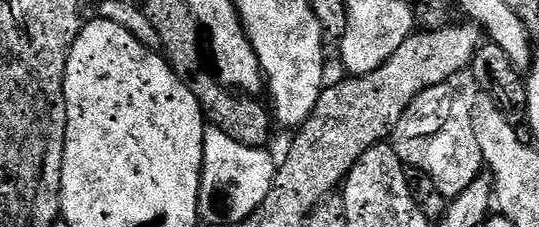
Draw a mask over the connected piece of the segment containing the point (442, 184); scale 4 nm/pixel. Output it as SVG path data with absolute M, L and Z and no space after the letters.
M448 83L431 86L431 90L423 90L423 94L419 94L411 102L403 118L399 118L391 137L393 149L399 154L402 164L409 168L421 168L423 174L429 176L435 186L439 186L439 194L446 198L463 194L463 190L467 190L467 186L471 186L475 177L483 172L479 141L475 139L475 126L471 126L470 101L464 100L453 87L452 83Z

